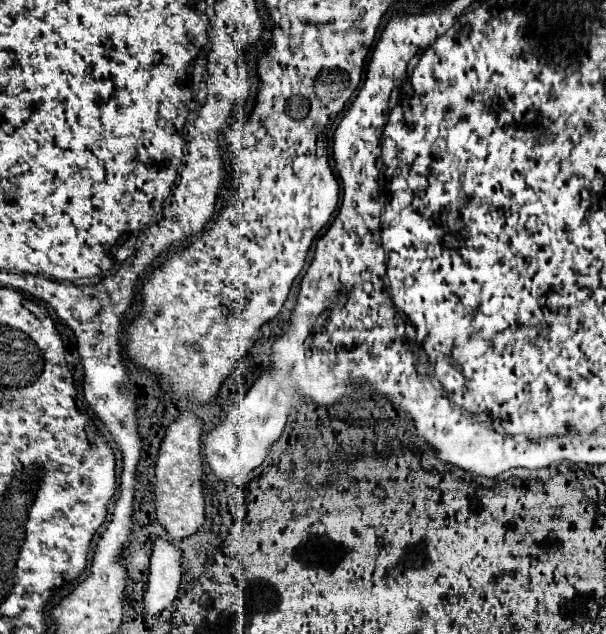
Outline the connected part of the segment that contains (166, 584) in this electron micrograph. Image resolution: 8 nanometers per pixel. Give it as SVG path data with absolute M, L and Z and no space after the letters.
M156 538L150 558L150 580L144 592L146 614L158 614L170 606L178 594L182 578L182 550L166 538Z

